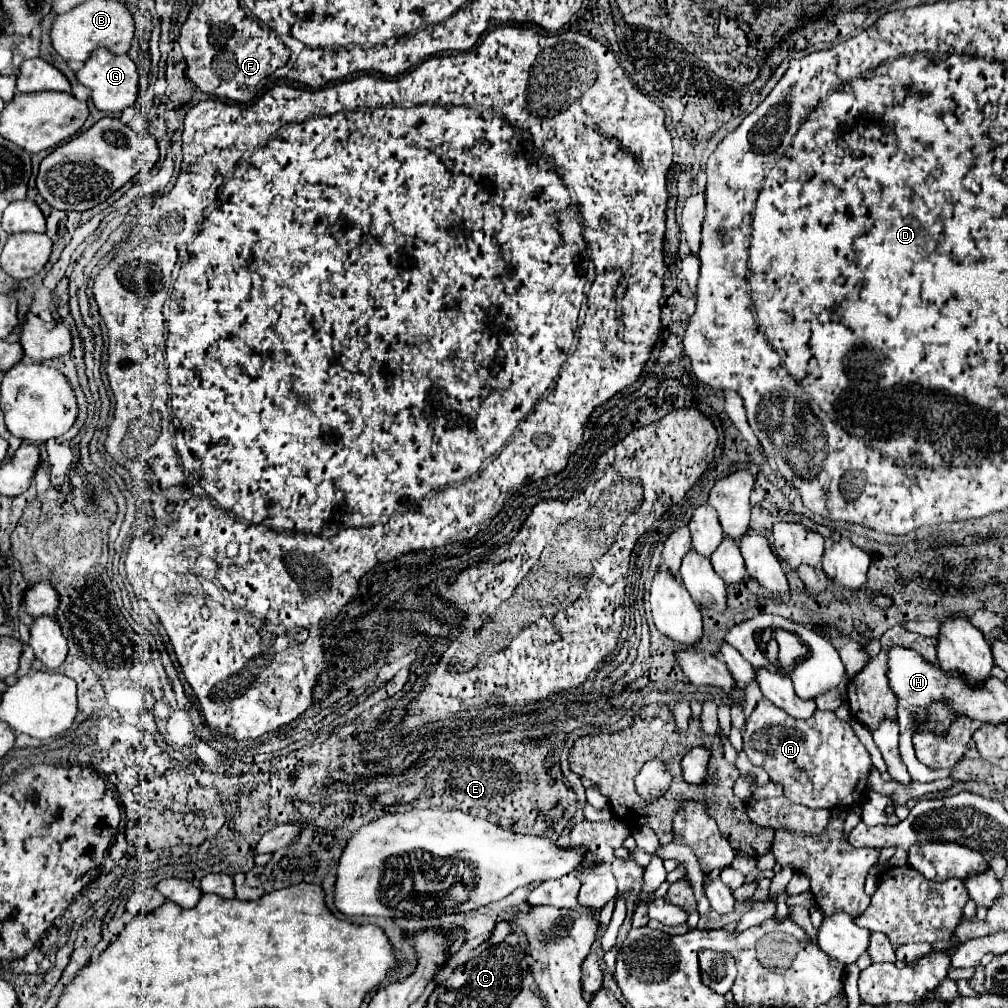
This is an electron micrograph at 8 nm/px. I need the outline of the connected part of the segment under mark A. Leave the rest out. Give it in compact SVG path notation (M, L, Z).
M762 698L754 708L752 716L746 720L746 728L742 736L744 736L744 752L748 760L754 766L762 766L768 772L770 780L776 786L784 788L784 796L790 802L808 808L826 808L826 810L842 806L842 808L852 808L858 816L862 816L862 802L868 792L868 776L870 776L872 760L868 750L856 738L852 726L848 722L838 720L834 712L816 710L812 718L796 720L788 716L784 710L776 708L770 700Z

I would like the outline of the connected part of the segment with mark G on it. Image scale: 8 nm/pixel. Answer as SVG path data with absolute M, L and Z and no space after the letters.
M96 48L90 54L90 58L86 60L86 64L76 72L76 78L80 84L84 84L86 88L92 90L92 102L98 110L122 112L124 108L128 108L136 102L138 72L136 72L134 60L128 54L118 56L114 52L108 52L108 48Z

